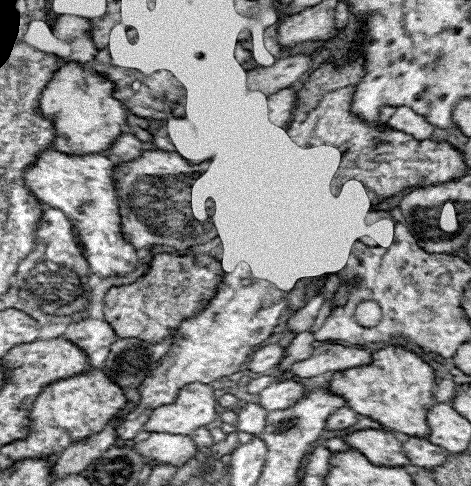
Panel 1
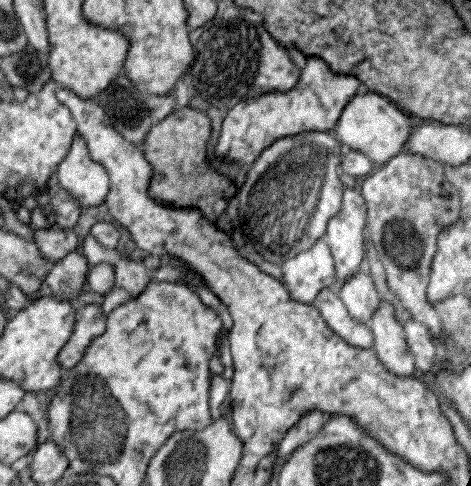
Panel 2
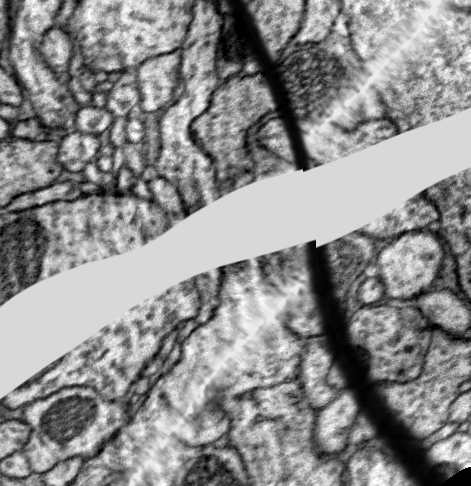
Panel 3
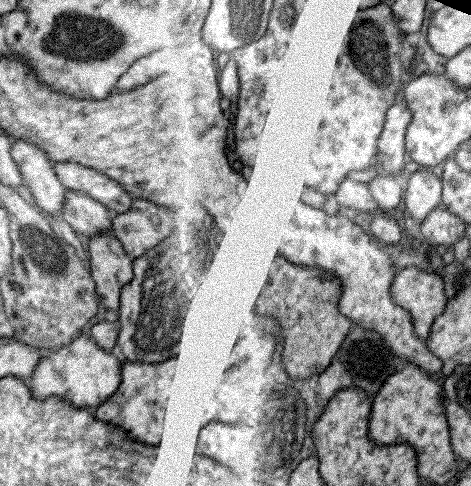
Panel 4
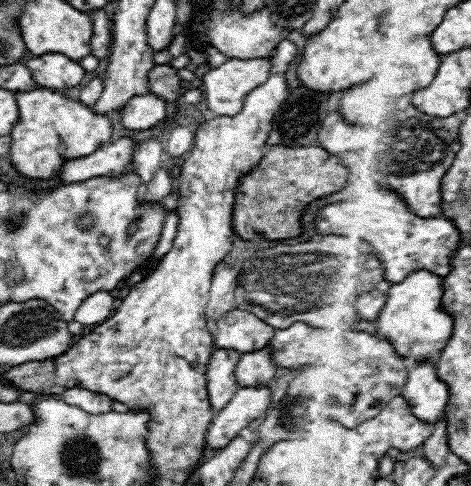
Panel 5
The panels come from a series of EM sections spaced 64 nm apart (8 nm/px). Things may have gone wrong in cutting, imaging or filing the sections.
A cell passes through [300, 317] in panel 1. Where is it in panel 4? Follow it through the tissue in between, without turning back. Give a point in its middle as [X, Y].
[353, 194]

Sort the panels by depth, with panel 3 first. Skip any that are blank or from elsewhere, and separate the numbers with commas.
3, 2, 4, 5, 1

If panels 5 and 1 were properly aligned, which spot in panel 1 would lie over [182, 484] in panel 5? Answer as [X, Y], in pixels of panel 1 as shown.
[355, 19]

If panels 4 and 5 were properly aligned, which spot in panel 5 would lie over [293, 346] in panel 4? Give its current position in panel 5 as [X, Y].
[310, 185]

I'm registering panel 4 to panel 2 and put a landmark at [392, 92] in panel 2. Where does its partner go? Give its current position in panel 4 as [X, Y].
[57, 408]

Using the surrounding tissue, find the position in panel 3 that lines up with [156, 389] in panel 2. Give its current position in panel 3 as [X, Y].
[103, 337]

